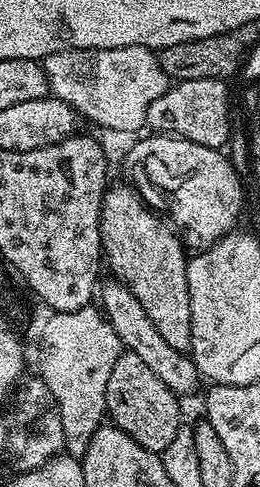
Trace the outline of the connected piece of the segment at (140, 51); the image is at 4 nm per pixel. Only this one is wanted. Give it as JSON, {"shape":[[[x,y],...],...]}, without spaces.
{"shape":[[[119,46],[118,48],[68,48],[43,61],[49,90],[57,100],[67,102],[78,117],[90,120],[109,132],[137,132],[145,128],[147,109],[171,86],[158,53],[151,48]]]}

